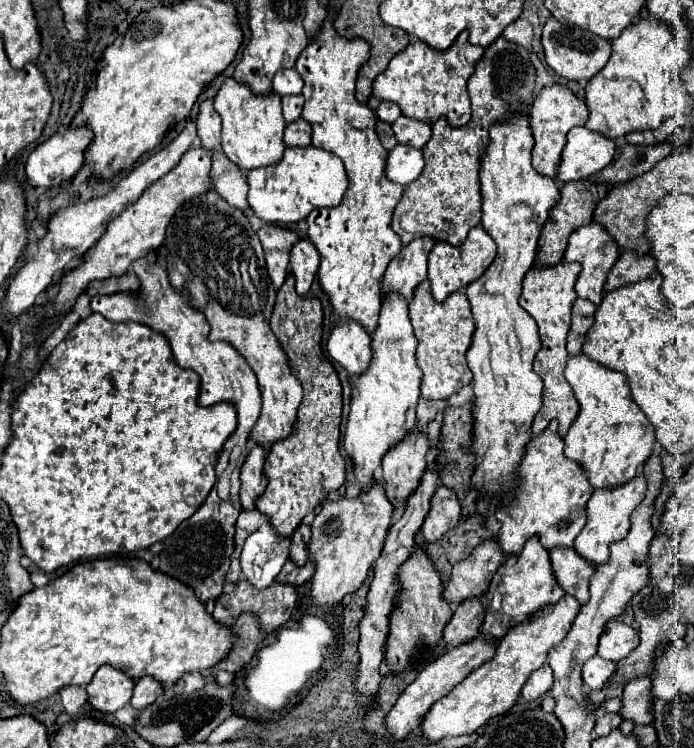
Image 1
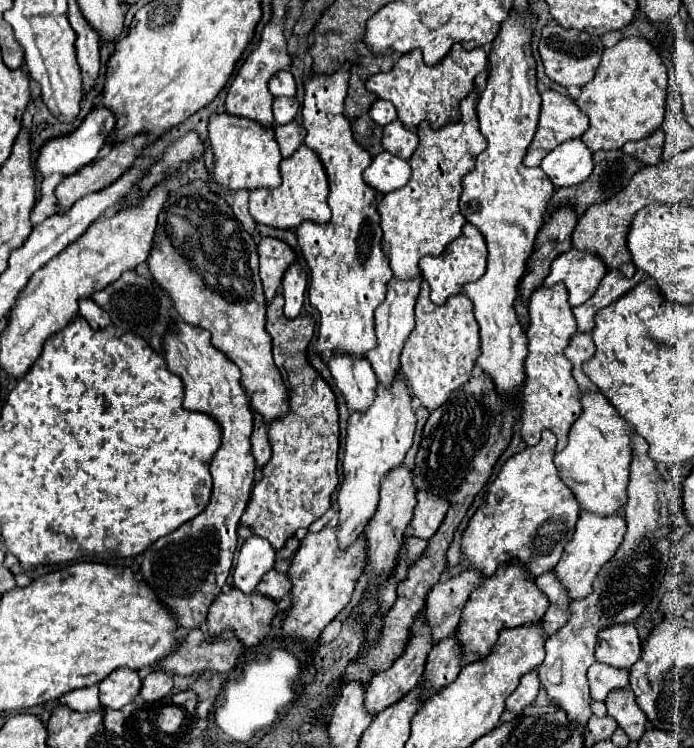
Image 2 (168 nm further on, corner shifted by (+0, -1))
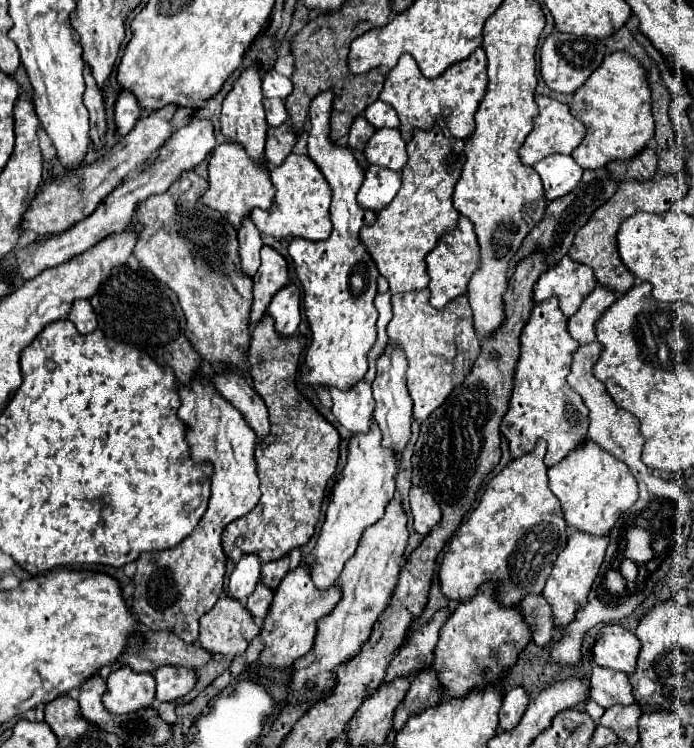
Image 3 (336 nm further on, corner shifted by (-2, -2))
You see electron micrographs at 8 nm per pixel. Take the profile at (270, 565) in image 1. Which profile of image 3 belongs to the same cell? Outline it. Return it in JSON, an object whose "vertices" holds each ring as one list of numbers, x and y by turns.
{"vertices":[[245,554,233,574,229,576,229,592,231,592,231,598,239,600,241,604,247,602,249,594,255,590,257,582,259,582,259,574,261,574,261,562,259,558,255,558,255,554]]}

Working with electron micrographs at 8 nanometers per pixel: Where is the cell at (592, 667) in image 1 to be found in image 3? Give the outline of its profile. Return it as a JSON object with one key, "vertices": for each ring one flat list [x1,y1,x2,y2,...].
{"vertices":[[597,666,591,674,591,698,603,708,615,704,623,704,623,706,635,704,629,676,601,666]]}

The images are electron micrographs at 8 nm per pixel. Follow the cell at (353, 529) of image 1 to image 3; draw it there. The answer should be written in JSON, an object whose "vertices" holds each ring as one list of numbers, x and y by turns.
{"vertices":[[299,566,297,570,291,570,275,590,275,598,265,616,261,628,263,650,259,654,259,664,273,670,283,670,291,666,297,658,305,656,313,648,313,640,317,634,317,620,327,616,335,608,339,598,341,598,339,586,333,586,333,590,327,592,315,590,307,566]]}

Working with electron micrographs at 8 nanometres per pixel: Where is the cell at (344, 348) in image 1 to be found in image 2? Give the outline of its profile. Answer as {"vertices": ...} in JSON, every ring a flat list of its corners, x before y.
{"vertices":[[333,353,329,359,331,375,339,387,339,391,347,399,347,407,353,411,365,411,375,397,377,375,367,357,361,355,345,355]]}

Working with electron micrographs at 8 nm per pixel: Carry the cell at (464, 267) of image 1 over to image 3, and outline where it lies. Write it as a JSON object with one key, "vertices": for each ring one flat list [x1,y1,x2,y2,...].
{"vertices":[[459,216,457,226,453,230,447,230,437,246,427,254,427,270,431,276,429,282,429,290,431,290,431,306,433,308,443,308,447,302,451,302,453,298,461,296,467,292,467,282,471,278,471,274,479,268,479,246,475,242,475,228,473,222,465,216]]}

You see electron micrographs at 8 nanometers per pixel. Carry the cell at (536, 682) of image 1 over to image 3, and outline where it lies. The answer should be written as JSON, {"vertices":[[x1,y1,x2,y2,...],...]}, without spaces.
{"vertices":[[511,688,505,698,503,706,499,710,499,730,511,730,515,724,519,724,525,708,529,704,529,694,523,688]]}

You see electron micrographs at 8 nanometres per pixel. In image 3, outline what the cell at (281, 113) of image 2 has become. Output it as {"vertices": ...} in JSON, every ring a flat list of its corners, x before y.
{"vertices":[[265,98,263,100,263,108,265,108,265,120,267,120,269,126,279,126,279,124,287,122,287,112,285,112,283,100]]}

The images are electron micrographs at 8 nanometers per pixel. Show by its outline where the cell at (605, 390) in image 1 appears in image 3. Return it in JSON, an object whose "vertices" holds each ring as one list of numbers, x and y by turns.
{"vertices":[[591,440,549,470,549,488,561,502,567,526,593,536,607,536,619,516,629,510,637,498,637,482,631,470,627,470,627,464,611,458,611,454,599,450]]}

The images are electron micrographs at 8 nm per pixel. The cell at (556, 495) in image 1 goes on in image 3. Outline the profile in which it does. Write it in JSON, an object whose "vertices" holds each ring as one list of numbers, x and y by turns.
{"vertices":[[539,440,533,452,511,460,509,466,487,484,477,508,471,512,469,520,459,526,455,538,451,538,449,550,439,566,439,586,447,600,463,602,471,598,483,582,497,582,495,598,503,606,517,606,527,594,539,594,543,590,557,554,567,544,567,524,559,512,559,500,551,494,547,482,547,466,543,462,545,450,547,442]]}

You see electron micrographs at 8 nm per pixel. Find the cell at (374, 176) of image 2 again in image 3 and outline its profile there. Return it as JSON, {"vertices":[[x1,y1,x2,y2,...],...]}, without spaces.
{"vertices":[[369,166,357,194,357,204,363,210,379,212,395,198,399,186,401,186,401,174,395,174,393,170,383,170,381,166]]}

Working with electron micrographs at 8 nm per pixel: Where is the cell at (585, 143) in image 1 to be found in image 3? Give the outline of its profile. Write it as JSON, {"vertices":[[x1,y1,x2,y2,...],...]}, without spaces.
{"vertices":[[551,154,541,162,537,162,533,168,541,176,543,190,545,190,543,196,547,202,569,194,583,176,581,166,575,164,573,158,563,154]]}

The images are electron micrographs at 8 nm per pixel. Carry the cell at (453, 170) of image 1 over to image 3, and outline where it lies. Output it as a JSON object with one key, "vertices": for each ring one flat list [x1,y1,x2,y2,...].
{"vertices":[[441,128,415,130,413,140,407,144,409,160,407,160,405,168,401,170,401,188,399,188,397,196,391,200,389,206,385,206,377,214,377,220,373,226,363,228,359,232,359,240,367,246,367,252,375,260,379,274,385,276,389,282,389,288,391,288,389,294,427,288,429,274,427,274,427,266,425,266,425,256,435,248,435,242,443,236,443,232,451,230,451,226,459,218,459,212,453,208,453,190,455,190,455,184,457,184,463,164,465,164,463,148,465,148,463,140,445,138]]}

